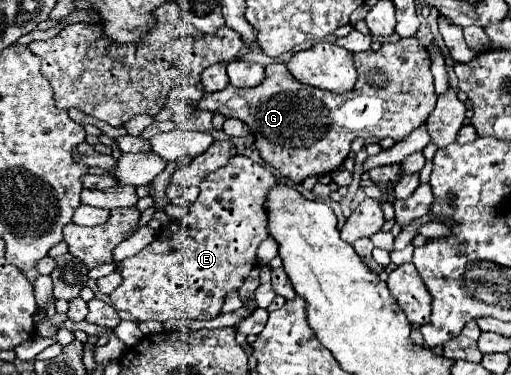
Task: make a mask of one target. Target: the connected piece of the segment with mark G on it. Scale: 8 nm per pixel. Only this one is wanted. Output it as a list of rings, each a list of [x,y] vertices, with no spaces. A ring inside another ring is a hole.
[[[413,37],[401,39],[397,43],[383,43],[379,51],[365,51],[355,55],[355,67],[359,71],[359,81],[355,91],[347,95],[335,95],[327,93],[323,89],[315,89],[309,85],[299,83],[291,77],[287,67],[283,63],[273,63],[265,67],[265,79],[261,85],[251,89],[239,89],[239,87],[227,87],[215,93],[205,93],[197,101],[199,111],[211,111],[221,113],[225,117],[235,117],[249,125],[251,133],[257,137],[257,151],[263,157],[263,161],[271,167],[275,167],[283,177],[287,177],[291,183],[303,183],[307,177],[319,177],[329,175],[337,167],[343,165],[343,161],[349,155],[351,141],[355,137],[363,135],[377,135],[379,139],[391,137],[395,141],[401,141],[407,137],[413,129],[417,129],[429,113],[435,109],[437,95],[433,91],[433,75],[429,71],[429,55],[425,47],[421,47]],[[343,105],[343,121],[339,121],[339,107]]]

